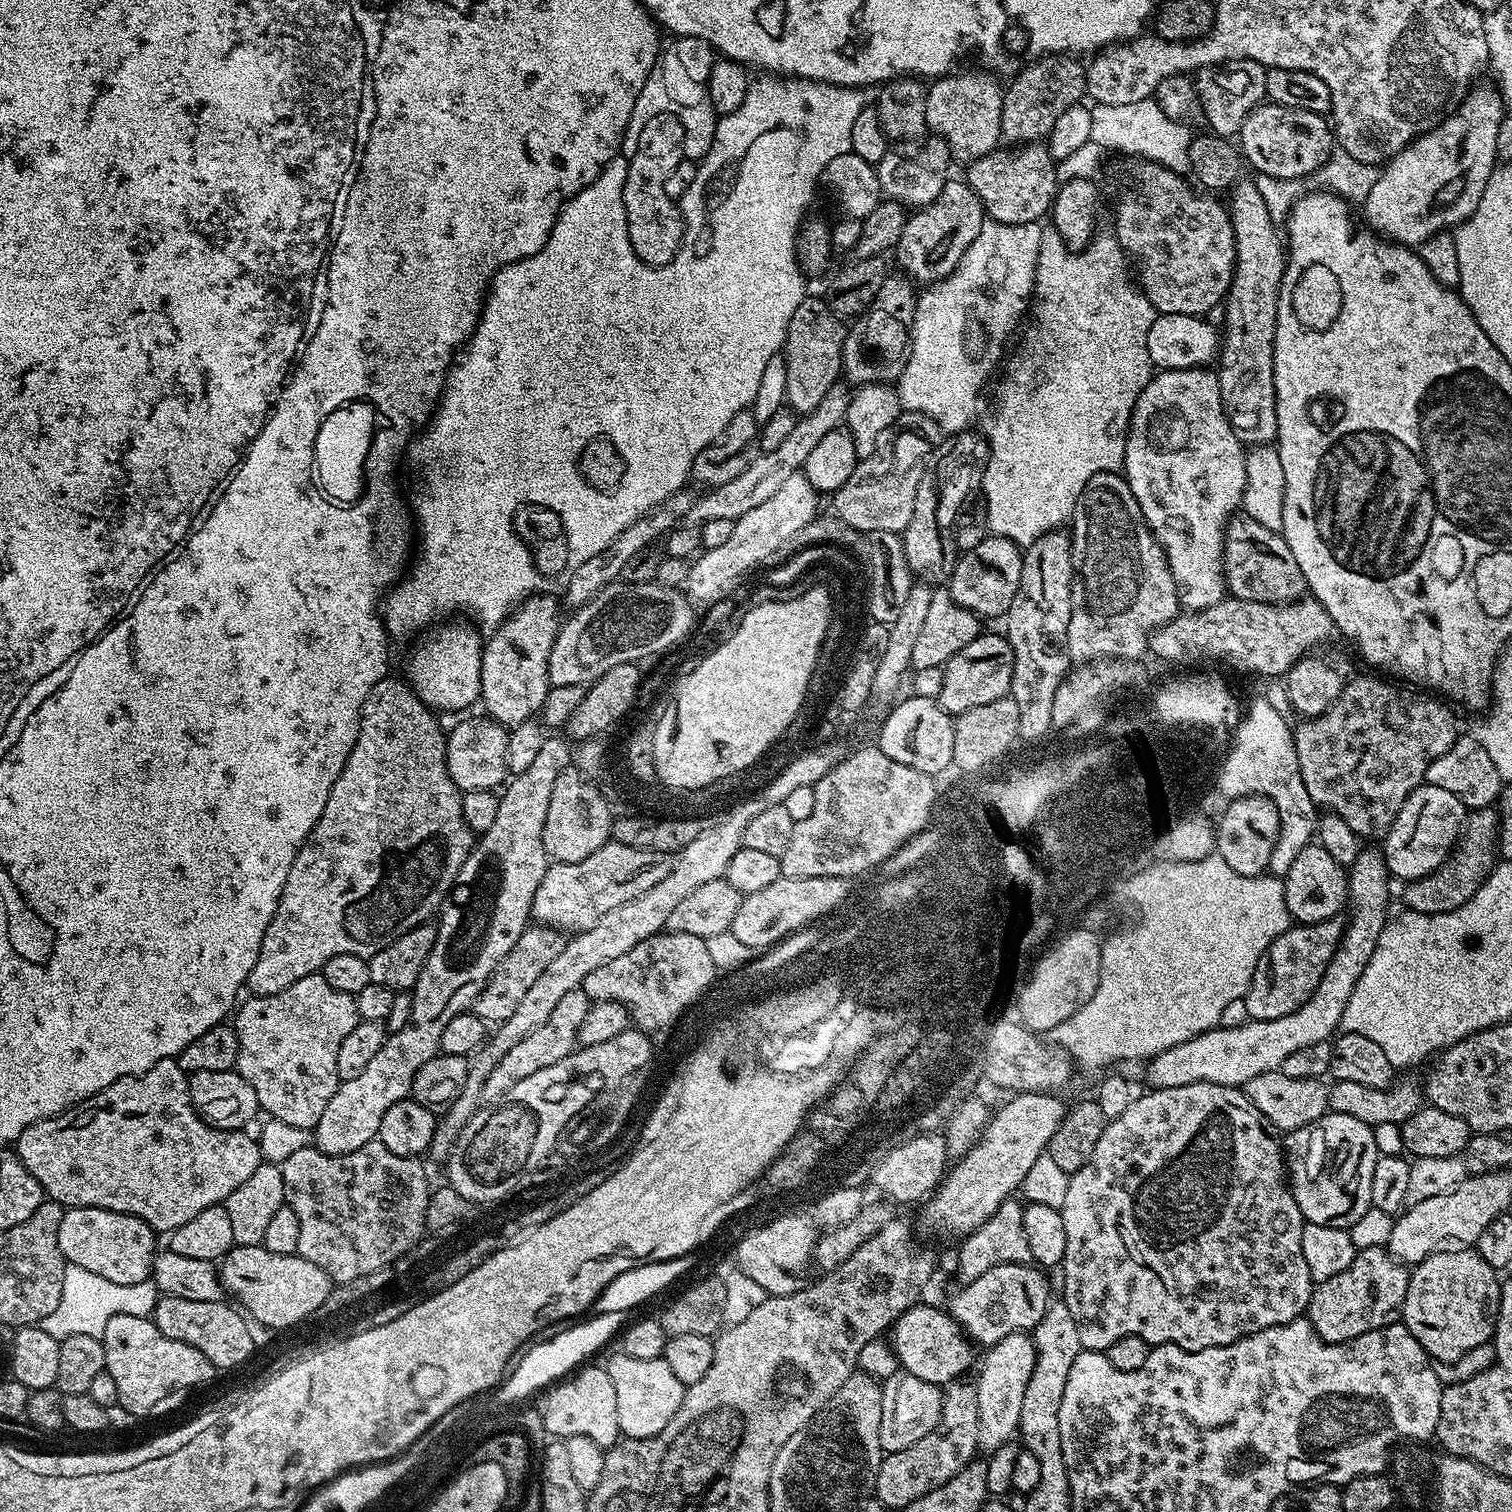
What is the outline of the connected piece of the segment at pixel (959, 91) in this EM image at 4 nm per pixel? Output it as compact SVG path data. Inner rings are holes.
M991 71L958 72L933 79L928 84L926 122L933 137L948 143L953 161L971 162L995 151L999 145L996 143L1001 143L1004 88Z

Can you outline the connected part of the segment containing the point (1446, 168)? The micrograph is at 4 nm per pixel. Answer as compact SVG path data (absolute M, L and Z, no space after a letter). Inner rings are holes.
M1480 87L1469 88L1463 100L1435 128L1424 132L1417 140L1411 140L1394 159L1383 165L1374 188L1362 203L1371 231L1383 234L1397 244L1419 246L1442 231L1455 229L1469 220L1474 210L1478 210L1478 202L1482 202L1482 190L1486 190L1490 174L1498 167L1498 126L1502 126L1506 111L1505 101L1495 87Z

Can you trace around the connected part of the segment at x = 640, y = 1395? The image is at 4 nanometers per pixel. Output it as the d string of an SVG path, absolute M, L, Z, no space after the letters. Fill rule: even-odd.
M616 1350L606 1361L606 1367L610 1382L614 1382L614 1395L618 1397L618 1426L629 1441L649 1440L670 1426L670 1418L682 1406L686 1386L663 1358L626 1358L626 1354Z

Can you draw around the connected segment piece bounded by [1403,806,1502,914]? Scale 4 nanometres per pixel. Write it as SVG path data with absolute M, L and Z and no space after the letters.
M1495 807L1478 808L1467 813L1464 831L1456 841L1454 851L1440 868L1429 876L1409 880L1403 885L1404 908L1422 914L1442 914L1462 906L1482 886L1498 860L1498 841L1502 821Z

